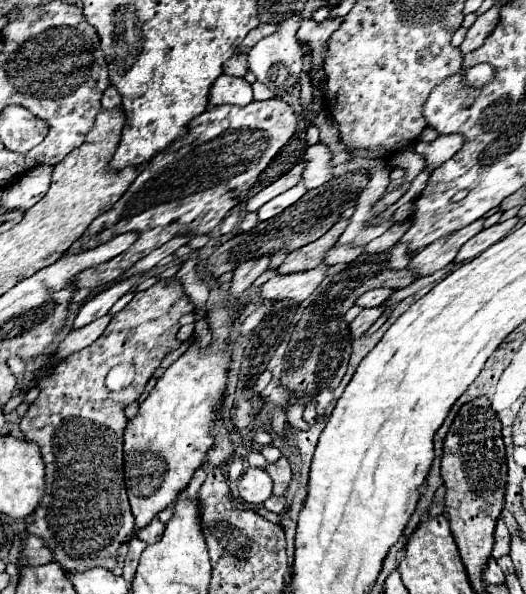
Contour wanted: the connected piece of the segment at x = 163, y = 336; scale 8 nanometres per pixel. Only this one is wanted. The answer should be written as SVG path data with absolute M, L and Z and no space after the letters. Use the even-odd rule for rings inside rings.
M175 277L159 281L145 291L135 293L127 307L113 315L105 333L93 345L81 349L69 359L63 359L61 363L55 363L55 373L51 377L39 379L37 383L41 393L21 419L21 431L27 441L35 441L41 447L41 457L47 467L47 487L41 503L29 517L27 529L49 543L55 561L65 571L75 573L93 567L113 569L117 565L119 545L127 541L133 533L135 517L131 513L123 481L123 429L127 425L123 409L135 399L139 399L145 389L145 383L159 367L161 359L181 345L181 341L177 339L179 319L191 311L195 311L195 305L189 301L183 291L183 285ZM119 363L131 363L137 369L135 381L123 391L109 391L105 387L105 377Z

